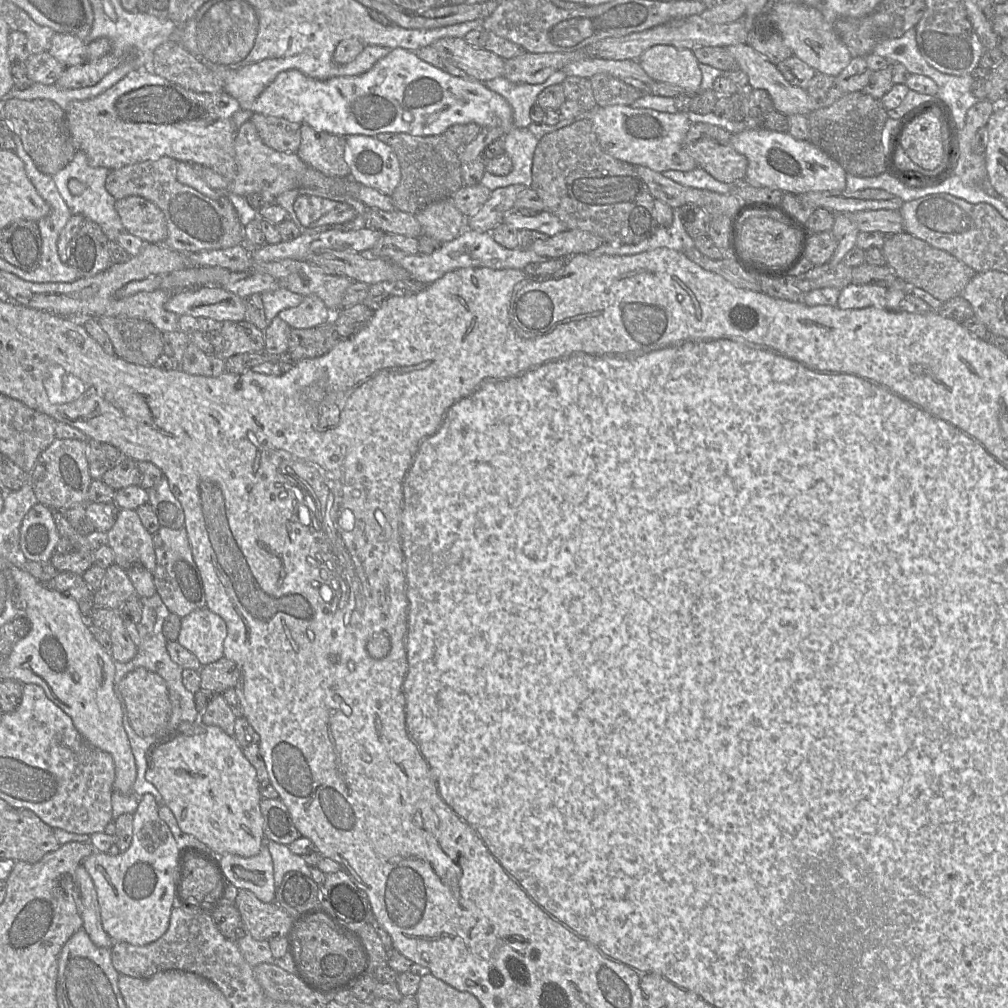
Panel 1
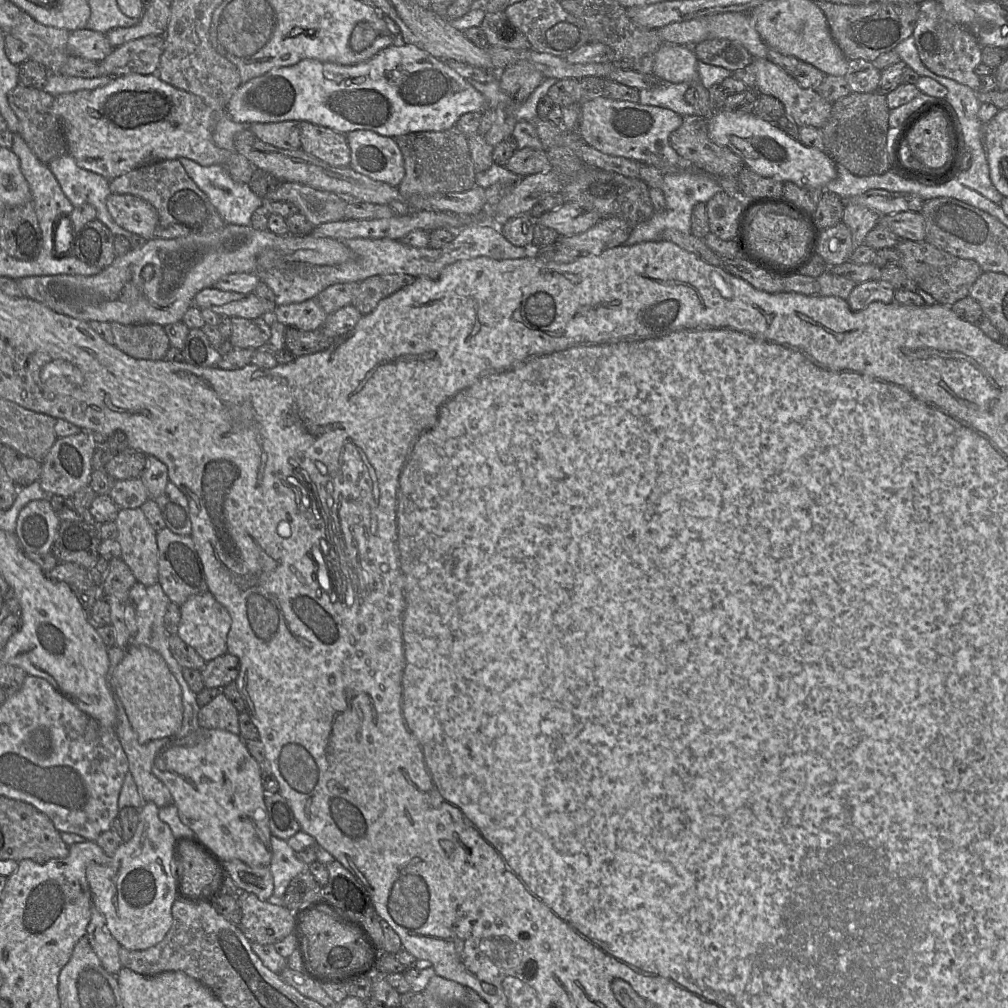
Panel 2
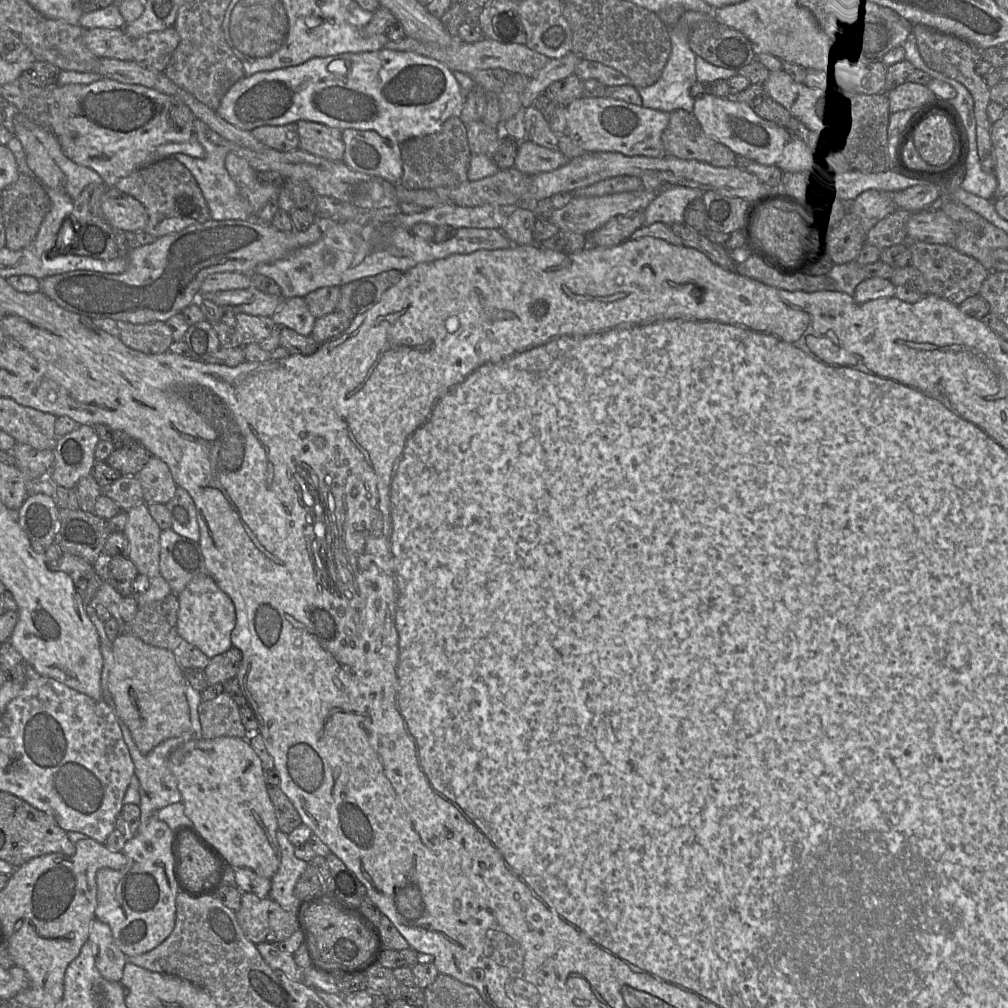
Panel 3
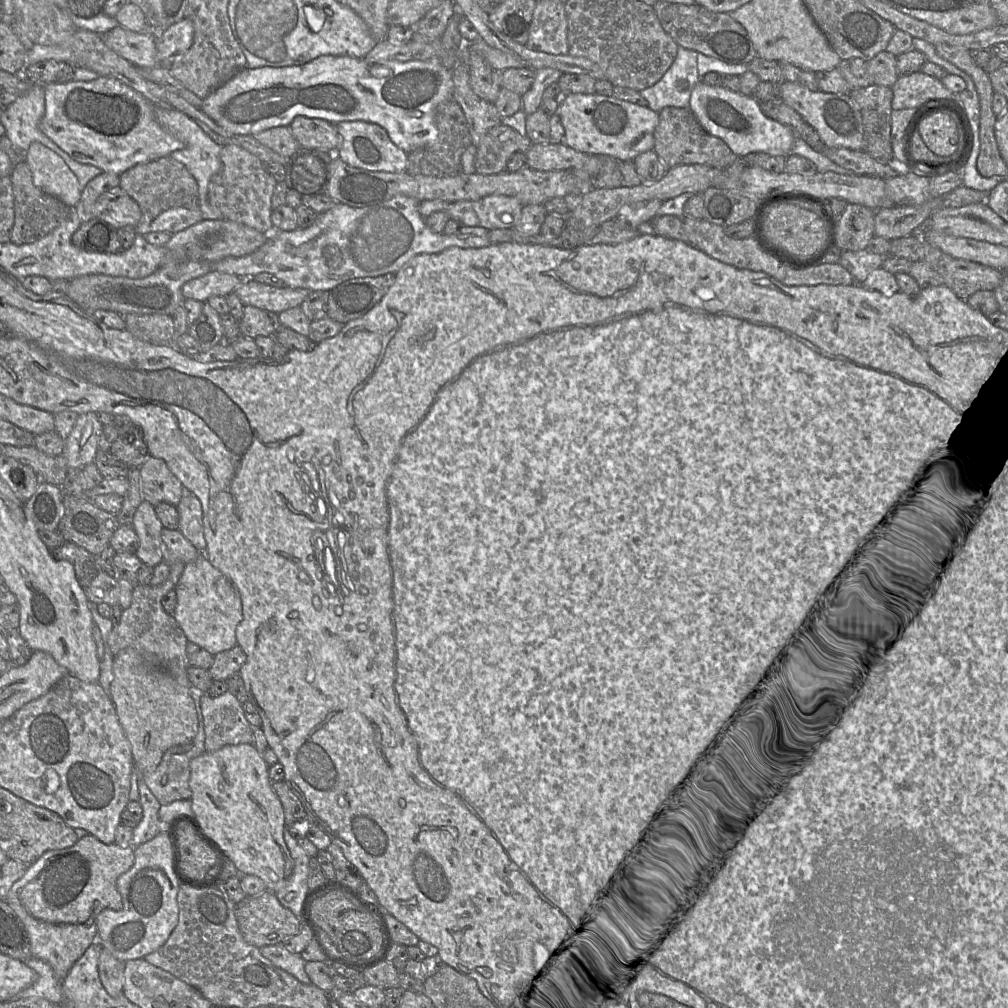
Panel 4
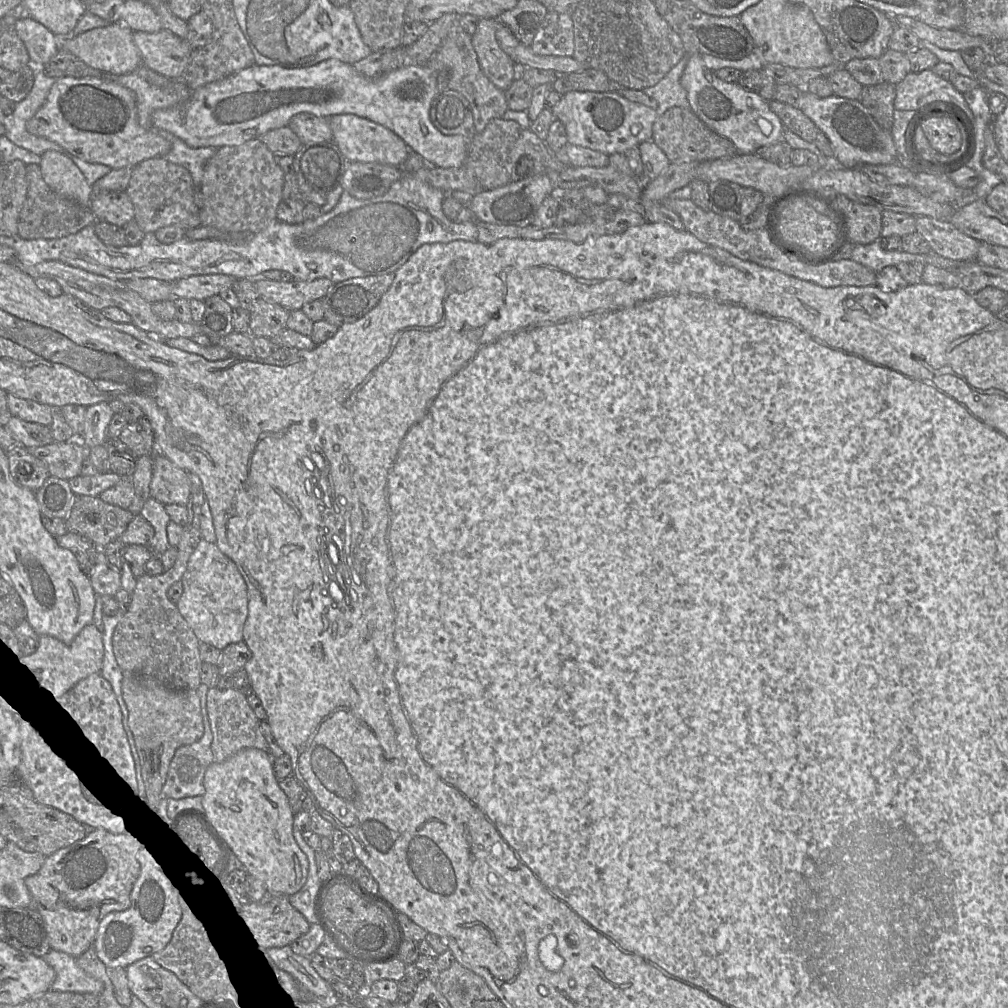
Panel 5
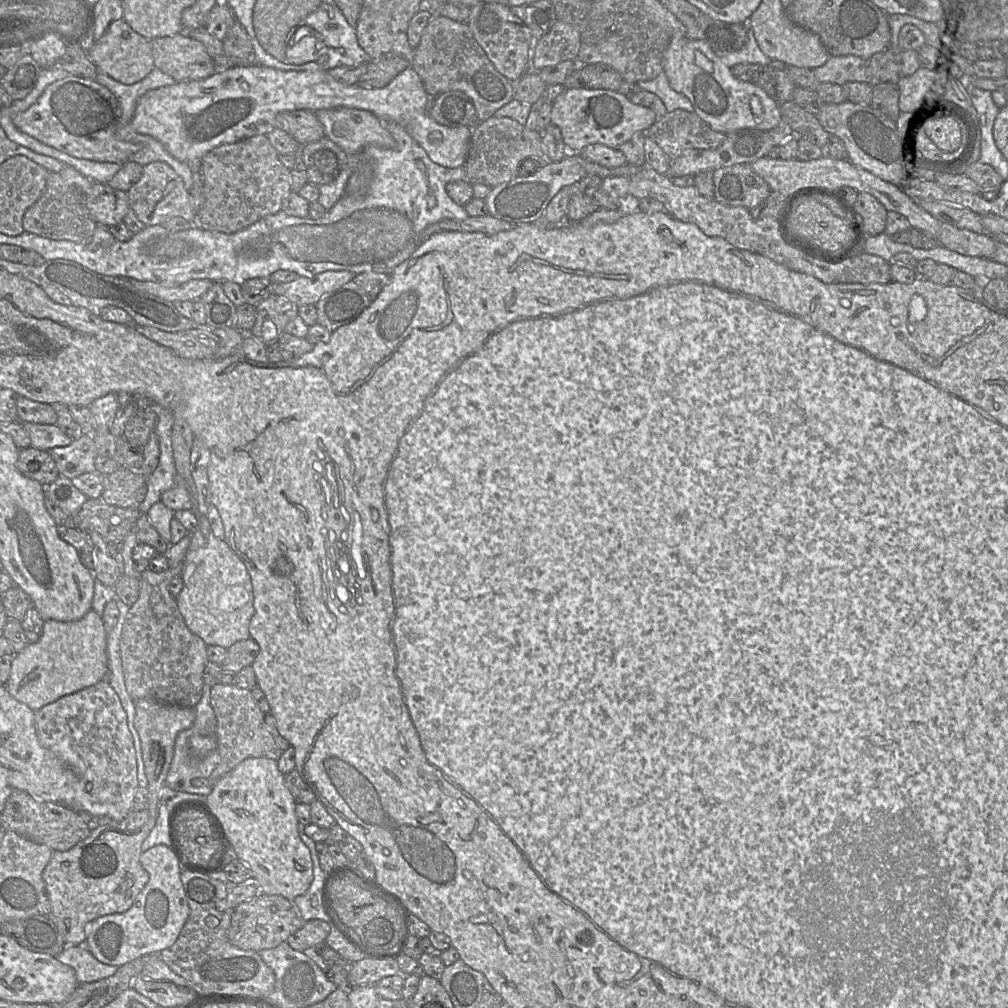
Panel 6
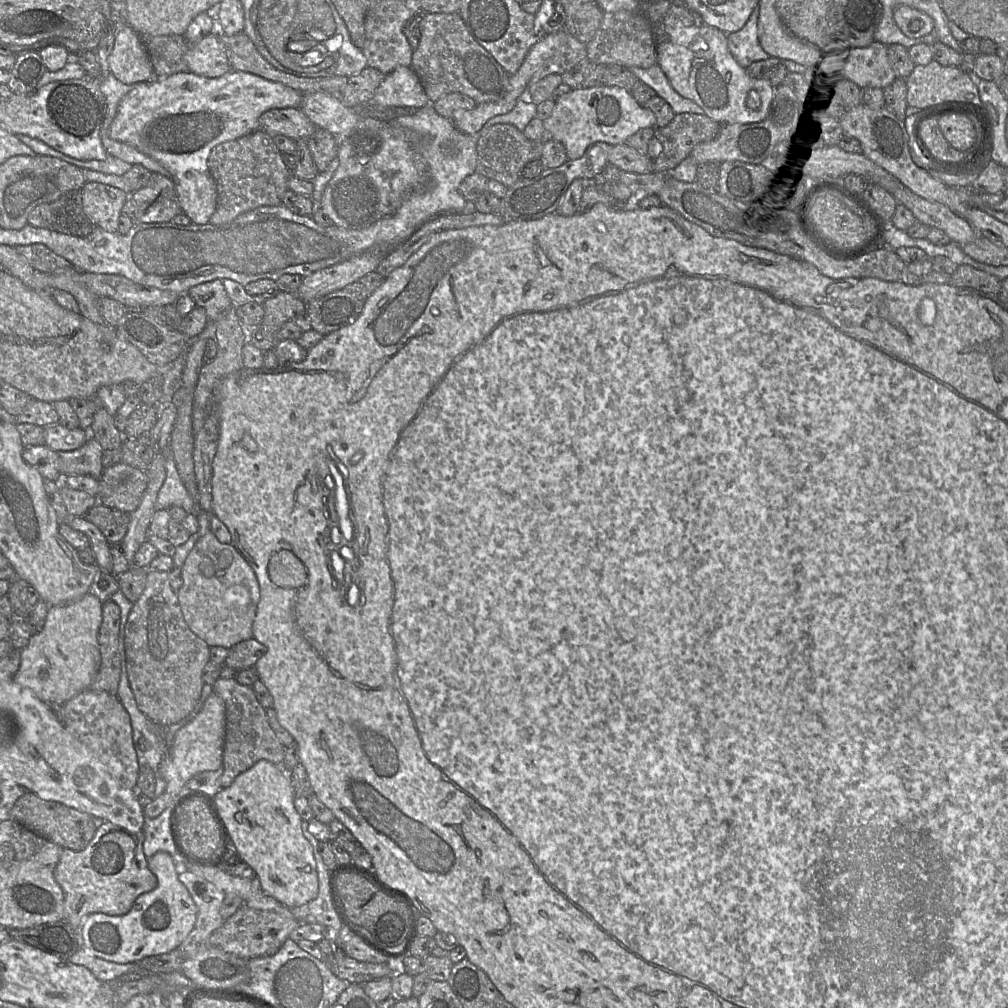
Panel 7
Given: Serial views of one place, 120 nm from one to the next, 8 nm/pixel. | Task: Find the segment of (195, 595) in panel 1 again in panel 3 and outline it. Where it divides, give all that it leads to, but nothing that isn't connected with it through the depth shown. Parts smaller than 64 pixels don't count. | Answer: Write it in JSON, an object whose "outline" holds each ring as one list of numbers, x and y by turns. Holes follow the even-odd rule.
{"outline":[[171,528,160,533,160,574,171,588,171,593,178,596,196,577,207,573,199,542,181,536]]}

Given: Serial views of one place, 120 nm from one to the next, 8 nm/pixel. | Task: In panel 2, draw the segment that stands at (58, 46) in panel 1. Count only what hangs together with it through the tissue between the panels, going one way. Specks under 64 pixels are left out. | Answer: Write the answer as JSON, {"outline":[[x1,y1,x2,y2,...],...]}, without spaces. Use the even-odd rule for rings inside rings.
{"outline":[[83,28,70,32,68,49,71,56,100,62,105,59,114,48,110,45,104,33]]}

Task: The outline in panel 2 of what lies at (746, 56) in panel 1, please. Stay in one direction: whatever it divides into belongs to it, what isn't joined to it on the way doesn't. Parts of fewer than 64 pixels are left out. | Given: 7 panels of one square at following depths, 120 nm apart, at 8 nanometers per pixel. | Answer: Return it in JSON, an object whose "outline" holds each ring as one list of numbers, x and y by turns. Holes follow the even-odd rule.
{"outline":[[754,58,751,62,756,76,755,88,758,93,777,98,784,106,785,115,797,126,821,128,830,116,832,104,822,98,816,90,803,88,794,77,767,58]]}

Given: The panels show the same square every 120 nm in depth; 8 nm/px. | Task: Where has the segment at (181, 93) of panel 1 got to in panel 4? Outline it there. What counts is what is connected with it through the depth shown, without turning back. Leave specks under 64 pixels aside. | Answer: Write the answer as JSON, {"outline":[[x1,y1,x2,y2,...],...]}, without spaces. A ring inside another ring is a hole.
{"outline":[[100,76,99,78,91,81,72,80,64,83,51,83,46,85,45,112,40,122,40,129,46,136,48,136,54,143,56,143,62,150,64,150,76,161,83,164,91,164,102,169,104,172,114,172,118,175,121,175,124,171,127,171,129,168,137,164,168,156,173,151,180,150,185,147,183,142,176,139,160,126,155,118,154,105,149,100,122,81,110,76]]}

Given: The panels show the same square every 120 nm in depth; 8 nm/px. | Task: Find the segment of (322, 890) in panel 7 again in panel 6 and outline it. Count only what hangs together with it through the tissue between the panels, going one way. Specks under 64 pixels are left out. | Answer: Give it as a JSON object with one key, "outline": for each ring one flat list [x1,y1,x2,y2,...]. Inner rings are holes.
{"outline":[[298,823,297,828,300,839,309,849,313,863,314,879,307,892,294,899,294,904,306,922,310,920,323,920,329,923,329,918,324,912,321,903,321,890,325,872,320,867,319,857,316,852,316,842,304,833,304,825]]}

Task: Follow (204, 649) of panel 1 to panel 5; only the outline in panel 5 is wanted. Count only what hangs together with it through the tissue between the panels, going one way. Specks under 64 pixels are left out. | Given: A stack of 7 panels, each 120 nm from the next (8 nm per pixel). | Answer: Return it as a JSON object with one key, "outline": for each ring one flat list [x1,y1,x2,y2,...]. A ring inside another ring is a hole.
{"outline":[[201,539,191,554,181,579,183,591,176,606,197,639,220,650,244,640,243,629,248,616,248,590,236,564,225,555,216,543]]}

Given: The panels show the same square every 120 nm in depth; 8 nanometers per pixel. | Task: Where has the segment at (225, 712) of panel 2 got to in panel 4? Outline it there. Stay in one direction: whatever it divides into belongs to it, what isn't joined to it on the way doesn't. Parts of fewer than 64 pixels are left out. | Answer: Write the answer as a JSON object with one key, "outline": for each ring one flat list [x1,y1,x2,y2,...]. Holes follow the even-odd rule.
{"outline":[[226,691,218,697,204,693,200,705,206,752,226,745,254,744,254,728,245,717,243,704,231,692]]}

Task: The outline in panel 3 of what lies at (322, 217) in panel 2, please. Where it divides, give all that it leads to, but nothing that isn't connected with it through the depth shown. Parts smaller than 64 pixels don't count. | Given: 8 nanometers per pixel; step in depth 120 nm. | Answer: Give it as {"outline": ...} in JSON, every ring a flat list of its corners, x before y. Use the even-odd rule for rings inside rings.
{"outline":[[230,151,225,158,225,168,237,184,241,194,252,207,252,217,272,198,277,198,280,187,261,183,256,172,248,162]]}

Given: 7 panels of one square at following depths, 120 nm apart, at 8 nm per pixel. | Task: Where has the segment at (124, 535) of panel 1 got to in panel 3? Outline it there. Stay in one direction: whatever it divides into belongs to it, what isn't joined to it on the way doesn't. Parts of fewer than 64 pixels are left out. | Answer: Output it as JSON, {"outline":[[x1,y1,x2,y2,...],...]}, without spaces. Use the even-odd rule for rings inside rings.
{"outline":[[146,503,139,504,128,512,124,534,129,542,128,558,139,574,149,578,160,574,161,529,148,511]]}

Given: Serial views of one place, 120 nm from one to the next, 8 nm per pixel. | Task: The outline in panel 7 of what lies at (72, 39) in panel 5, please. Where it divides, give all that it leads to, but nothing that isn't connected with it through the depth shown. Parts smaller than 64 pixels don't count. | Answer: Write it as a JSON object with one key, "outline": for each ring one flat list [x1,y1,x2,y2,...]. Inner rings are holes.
{"outline":[[123,24,116,33,108,65,114,77,124,84,154,78,153,66,141,36,128,24]]}

